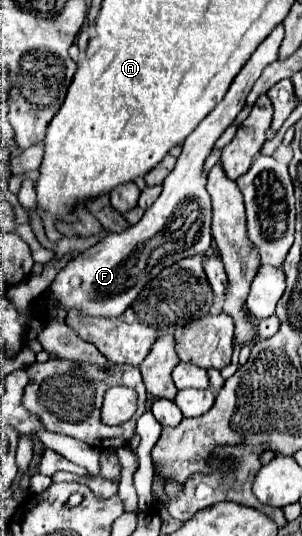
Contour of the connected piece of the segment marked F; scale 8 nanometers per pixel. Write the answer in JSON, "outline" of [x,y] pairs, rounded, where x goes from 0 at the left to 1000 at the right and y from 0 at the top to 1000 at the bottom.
{"outline":[[[921,45],[894,67],[848,90],[815,123],[775,146],[762,168],[728,194],[656,231],[656,239],[609,265],[609,280],[583,299],[576,317],[543,336],[530,369],[477,396],[470,410],[411,433],[371,433],[318,459],[245,481],[212,504],[192,507],[172,526],[172,571],[205,567],[219,578],[258,575],[298,590],[397,590],[457,545],[490,530],[536,500],[583,485],[675,474],[702,451],[702,381],[682,354],[675,302],[709,276],[709,265],[775,228],[788,209],[815,194],[815,179],[868,131],[921,104],[927,78],[940,71],[940,49]]]}

